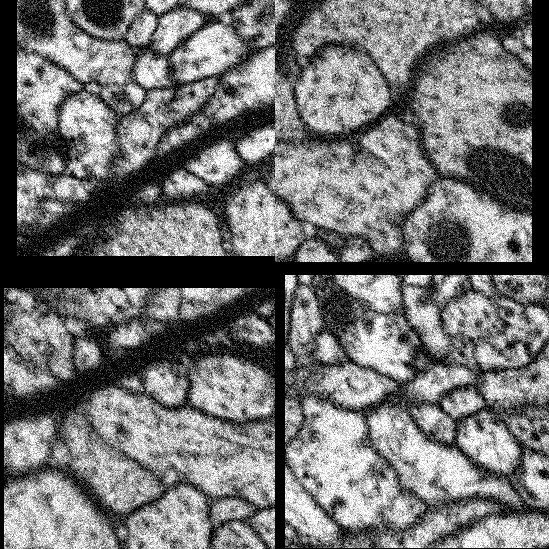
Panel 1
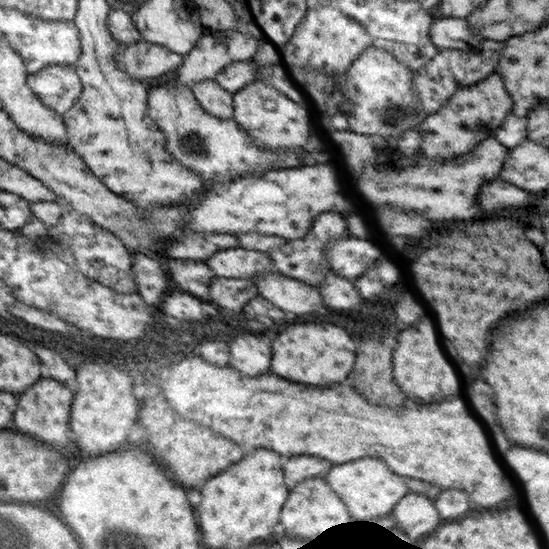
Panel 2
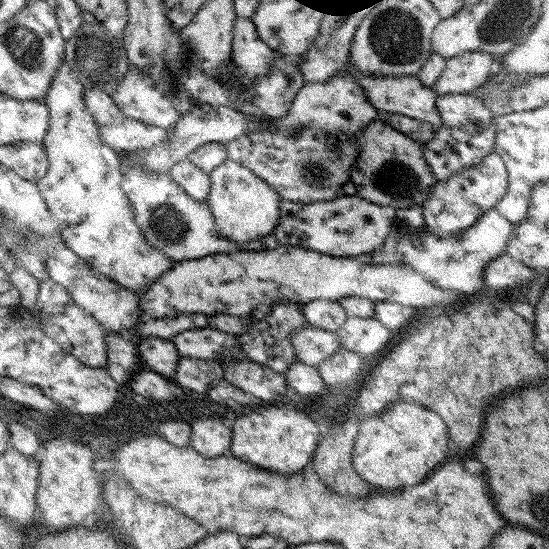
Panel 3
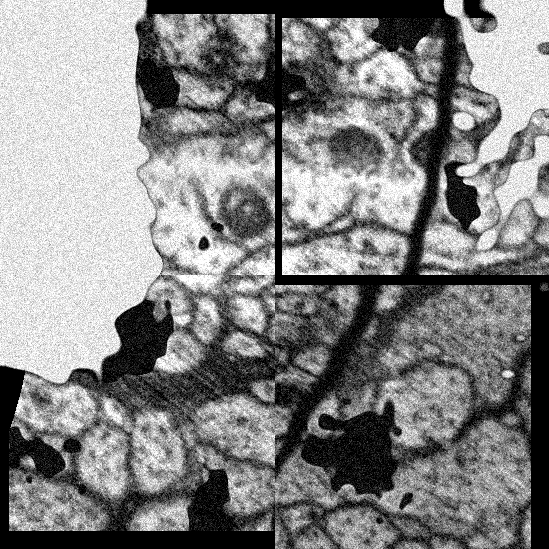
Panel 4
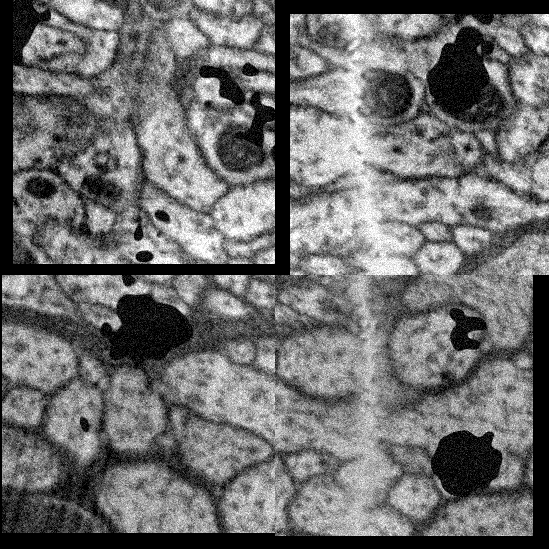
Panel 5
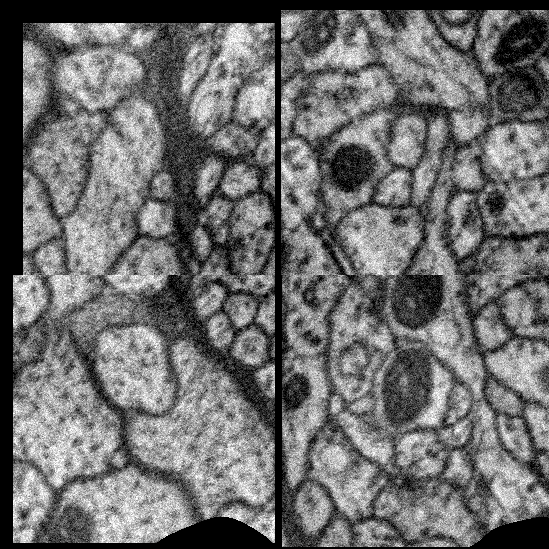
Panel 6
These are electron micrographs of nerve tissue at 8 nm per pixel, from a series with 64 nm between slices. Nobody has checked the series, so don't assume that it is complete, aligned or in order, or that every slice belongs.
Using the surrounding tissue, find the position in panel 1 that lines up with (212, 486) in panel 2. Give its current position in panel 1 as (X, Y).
(140, 522)

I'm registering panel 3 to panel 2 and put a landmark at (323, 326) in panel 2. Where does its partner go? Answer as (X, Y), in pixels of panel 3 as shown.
(283, 406)

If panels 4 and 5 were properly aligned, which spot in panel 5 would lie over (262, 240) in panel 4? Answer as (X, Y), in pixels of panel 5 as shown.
(251, 172)

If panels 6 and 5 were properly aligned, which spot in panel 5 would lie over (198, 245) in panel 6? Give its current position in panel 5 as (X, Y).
(283, 319)

